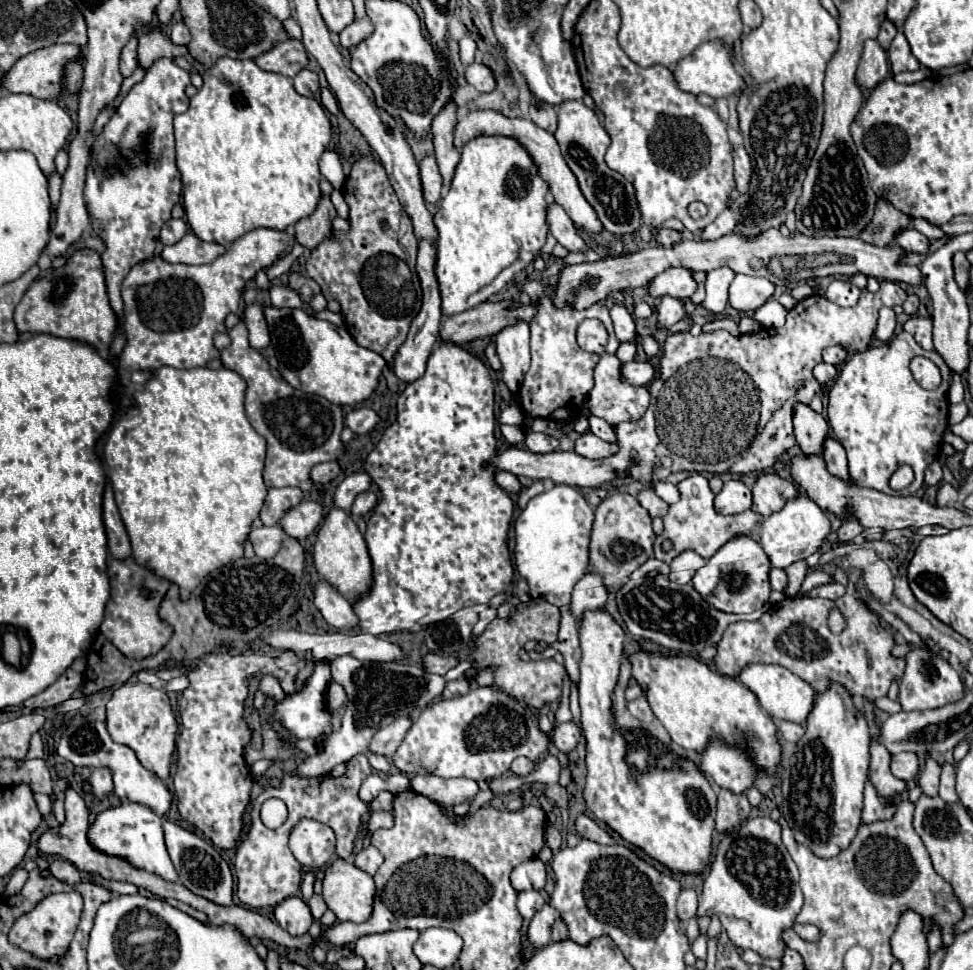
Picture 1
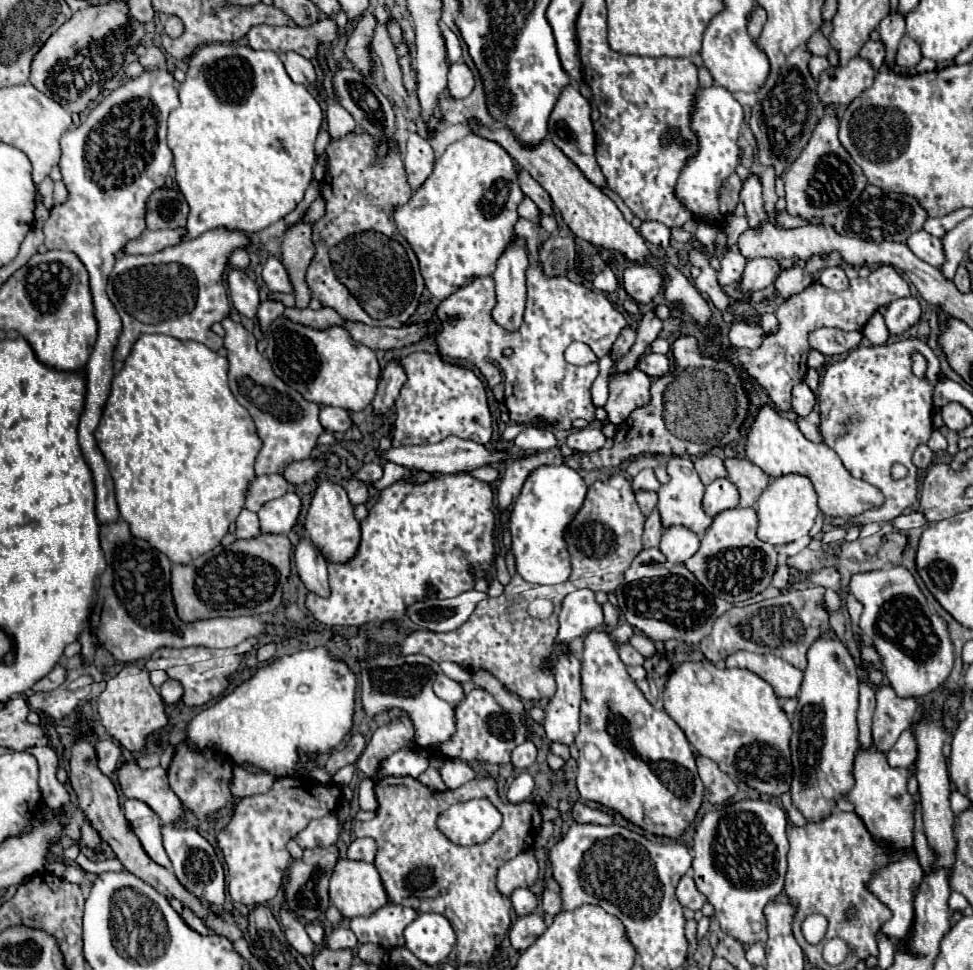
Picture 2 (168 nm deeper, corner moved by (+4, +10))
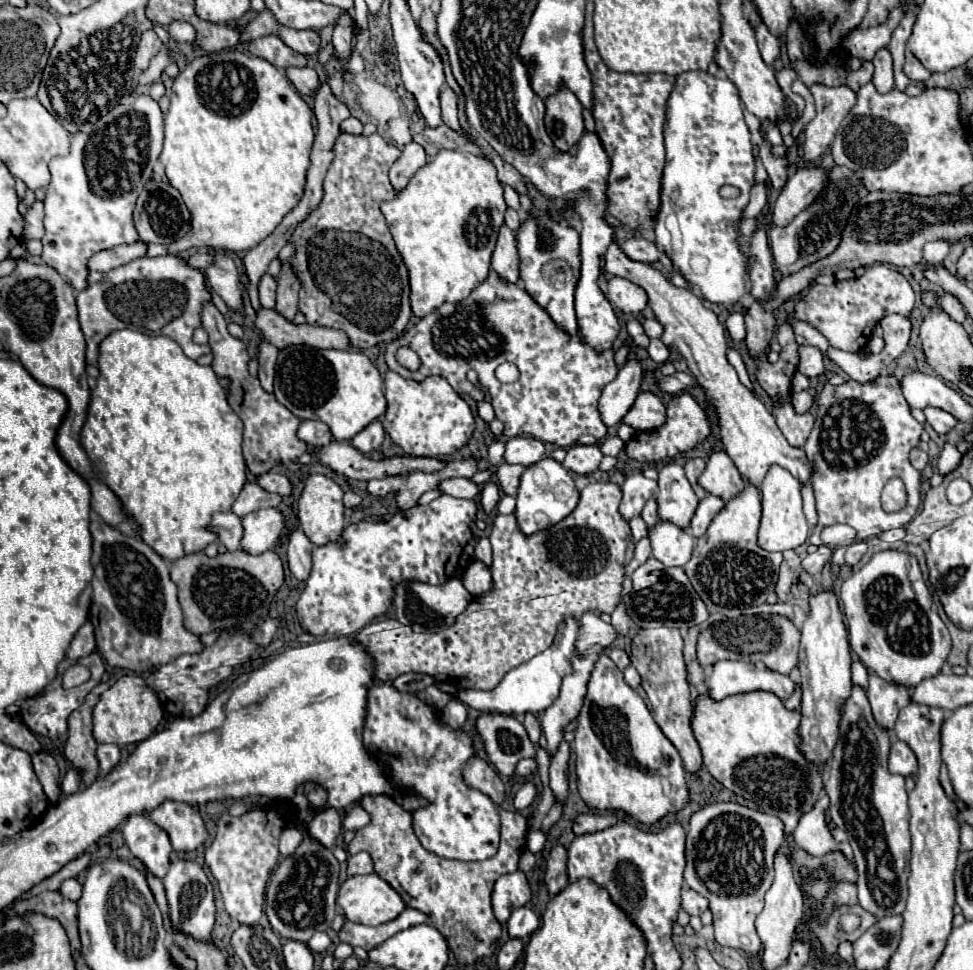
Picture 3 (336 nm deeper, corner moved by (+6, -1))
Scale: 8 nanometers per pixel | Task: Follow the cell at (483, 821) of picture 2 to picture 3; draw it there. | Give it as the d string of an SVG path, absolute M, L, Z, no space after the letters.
M375 685L375 687L369 691L369 697L367 697L367 719L365 719L363 743L365 743L365 749L367 749L369 753L373 753L389 771L401 771L401 785L403 785L403 787L413 787L421 797L425 797L425 799L431 801L429 807L413 811L413 827L415 827L415 833L417 833L421 845L423 845L427 851L433 851L433 853L437 853L437 855L441 855L441 857L447 857L447 859L459 859L459 861L483 861L483 859L489 859L489 857L493 857L493 855L497 853L497 847L499 847L499 807L497 807L487 795L483 795L481 791L469 789L469 787L463 783L461 767L465 765L465 761L467 761L469 757L473 757L471 741L469 741L469 737L467 737L463 731L451 731L451 729L447 729L447 727L439 721L437 711L433 711L431 707L427 707L421 699L411 697L411 695L407 695L407 693L399 693L399 691L395 691L391 685Z

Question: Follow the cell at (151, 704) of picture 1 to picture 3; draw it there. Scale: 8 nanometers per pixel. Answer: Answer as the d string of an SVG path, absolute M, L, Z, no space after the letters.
M125 675L109 687L99 703L93 709L93 735L97 743L115 743L115 745L131 745L151 737L163 717L161 703L151 687L147 687L143 677Z

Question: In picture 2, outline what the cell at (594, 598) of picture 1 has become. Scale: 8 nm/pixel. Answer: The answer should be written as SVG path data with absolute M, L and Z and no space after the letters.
M577 590L565 596L559 612L559 632L553 642L551 656L545 658L543 662L543 670L555 672L557 658L563 654L571 654L571 650L567 648L567 642L599 628L603 628L603 610L595 602L593 592Z

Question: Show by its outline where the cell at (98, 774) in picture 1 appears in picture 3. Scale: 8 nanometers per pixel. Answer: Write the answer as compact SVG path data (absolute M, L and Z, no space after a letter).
M99 745L97 759L99 759L101 775L107 775L107 771L111 771L111 767L115 767L119 763L119 757L121 757L121 751L117 745Z

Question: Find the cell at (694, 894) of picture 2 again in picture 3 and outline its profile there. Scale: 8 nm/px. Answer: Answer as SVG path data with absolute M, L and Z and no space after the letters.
M683 885L683 889L681 889L681 907L689 915L701 915L709 907L709 901L705 897L701 897L699 893L695 893L691 887Z

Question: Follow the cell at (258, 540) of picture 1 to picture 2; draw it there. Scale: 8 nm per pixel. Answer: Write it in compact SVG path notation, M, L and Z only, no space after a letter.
M243 508L243 510L239 512L239 516L237 516L237 520L235 520L235 526L237 526L237 530L235 530L235 536L237 536L237 538L249 540L249 538L261 534L257 514L255 514L255 512L249 512L247 508Z

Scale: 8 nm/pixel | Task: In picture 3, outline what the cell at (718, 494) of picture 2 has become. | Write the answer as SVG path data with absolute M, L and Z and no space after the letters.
M707 495L703 501L699 501L699 507L693 515L691 521L691 535L693 537L703 537L707 533L707 527L711 523L711 519L725 507L723 499L719 499L717 495Z

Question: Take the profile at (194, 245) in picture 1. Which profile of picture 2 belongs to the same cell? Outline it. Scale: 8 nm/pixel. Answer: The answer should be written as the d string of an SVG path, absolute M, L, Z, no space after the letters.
M143 230L139 238L129 240L123 246L123 252L125 254L153 254L153 252L159 252L161 248L181 242L183 234L185 230Z

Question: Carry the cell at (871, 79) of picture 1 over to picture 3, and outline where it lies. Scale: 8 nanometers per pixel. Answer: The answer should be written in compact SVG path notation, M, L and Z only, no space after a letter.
M813 83L809 89L815 99L817 115L805 129L803 153L807 161L813 161L833 143L837 127L857 103L857 93L847 85L827 87L823 83Z

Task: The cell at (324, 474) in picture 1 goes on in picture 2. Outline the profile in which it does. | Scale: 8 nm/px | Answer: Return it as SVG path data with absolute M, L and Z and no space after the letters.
M307 458L307 460L301 460L301 462L291 462L291 464L287 464L281 474L283 474L283 478L285 478L289 484L303 484L303 482L315 478L321 468L323 468L323 462L321 462L321 460Z

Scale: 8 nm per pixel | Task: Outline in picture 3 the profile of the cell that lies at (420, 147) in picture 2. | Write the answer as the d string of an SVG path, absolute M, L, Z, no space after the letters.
M415 141L407 143L401 157L389 169L389 179L391 179L391 185L395 187L395 191L403 191L403 187L407 187L409 179L421 167L425 167L425 163L427 163L425 161L425 149Z

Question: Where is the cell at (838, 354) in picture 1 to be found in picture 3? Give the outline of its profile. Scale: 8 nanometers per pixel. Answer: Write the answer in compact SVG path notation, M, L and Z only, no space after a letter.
M791 315L787 317L787 321L791 321L793 329L795 329L795 339L799 345L813 345L813 347L819 347L819 351L823 355L827 355L827 349L829 349L829 341L815 329L811 327L809 323L803 323L803 321L795 321Z

